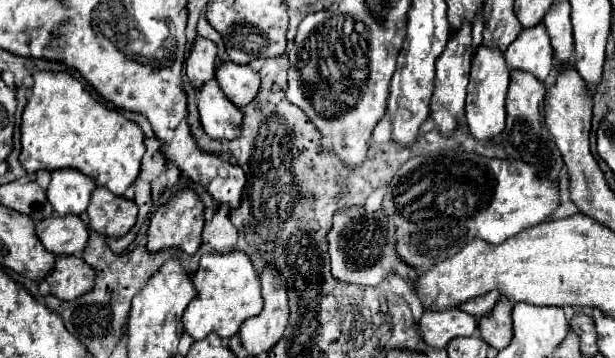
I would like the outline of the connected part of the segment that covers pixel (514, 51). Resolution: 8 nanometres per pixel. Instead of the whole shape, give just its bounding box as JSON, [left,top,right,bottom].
[505,26,553,80]

